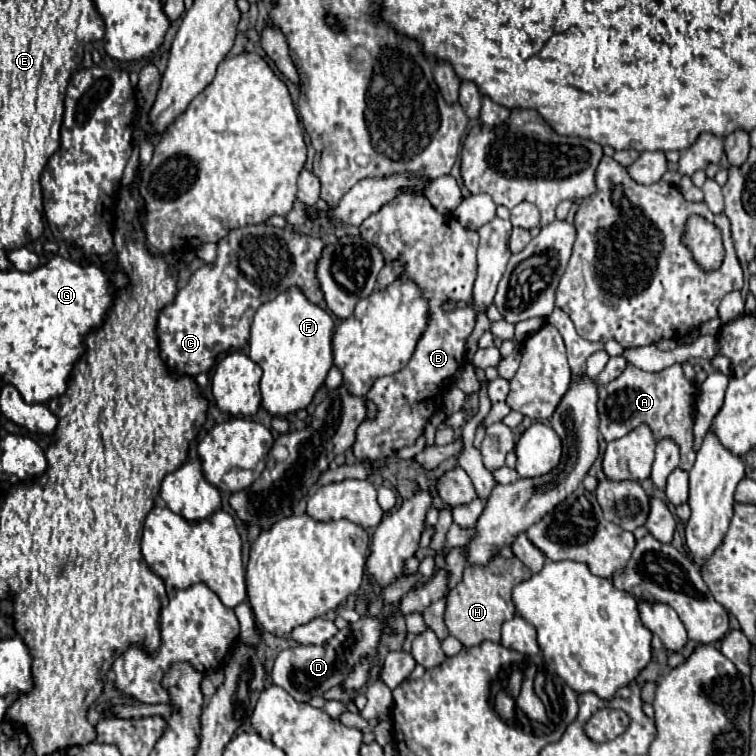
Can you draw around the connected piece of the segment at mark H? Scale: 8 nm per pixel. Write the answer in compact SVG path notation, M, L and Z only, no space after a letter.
M492 557L486 565L466 565L462 573L462 581L450 589L446 597L446 613L444 623L452 637L456 637L462 645L472 647L480 645L482 641L500 643L500 627L504 621L514 617L514 603L512 603L512 587L530 579L530 569L518 561L516 557Z

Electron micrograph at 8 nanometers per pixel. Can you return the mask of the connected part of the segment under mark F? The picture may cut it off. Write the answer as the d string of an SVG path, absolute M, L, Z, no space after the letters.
M300 287L282 291L256 311L248 355L264 371L260 391L262 405L270 415L284 417L310 405L332 367L332 331L332 315L310 303Z

